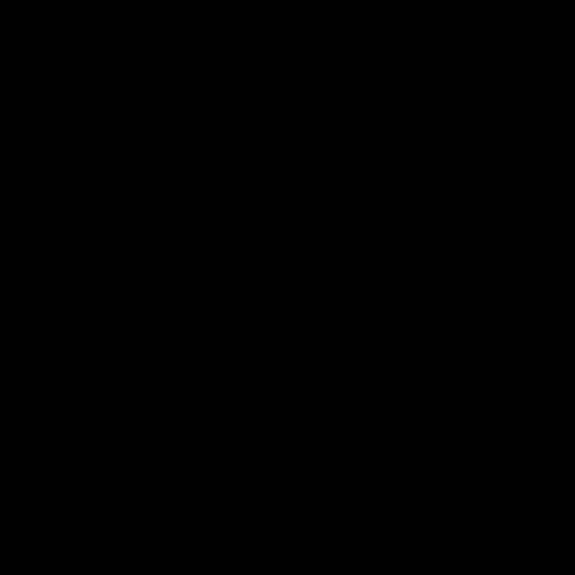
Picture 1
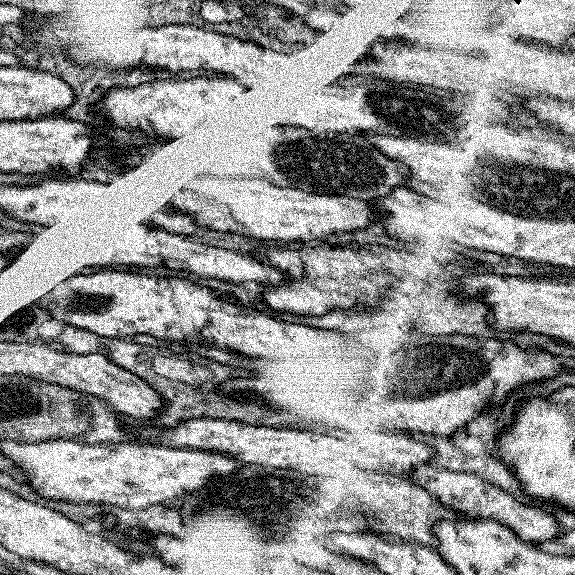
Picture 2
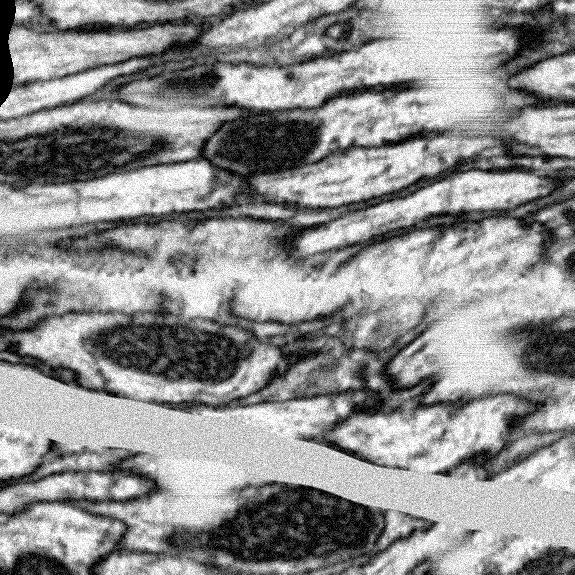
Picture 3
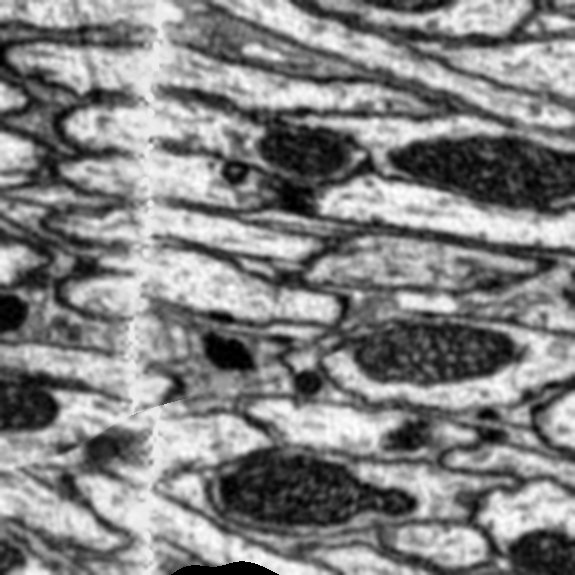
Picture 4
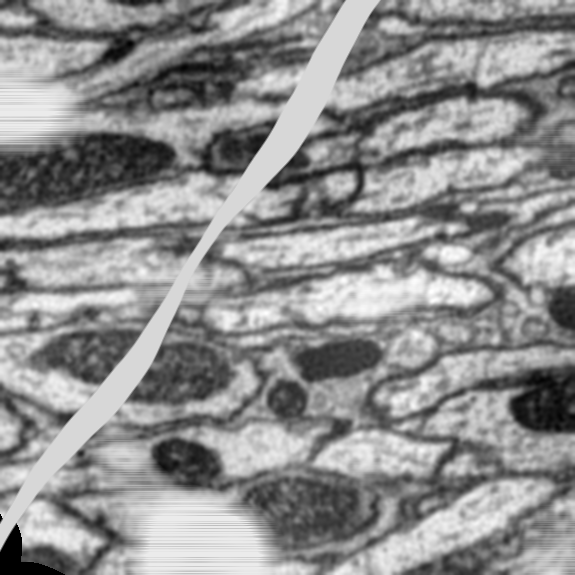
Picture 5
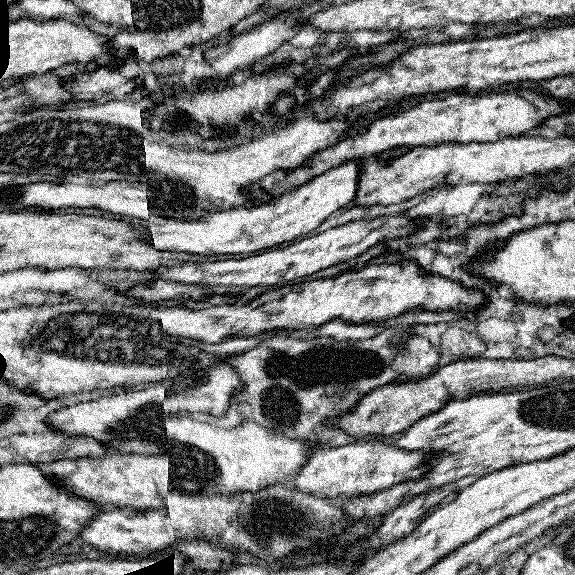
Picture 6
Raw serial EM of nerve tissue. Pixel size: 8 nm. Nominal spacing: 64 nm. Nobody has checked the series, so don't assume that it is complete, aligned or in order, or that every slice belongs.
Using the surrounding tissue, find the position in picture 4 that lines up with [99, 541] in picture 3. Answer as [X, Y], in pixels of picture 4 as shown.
[475, 516]

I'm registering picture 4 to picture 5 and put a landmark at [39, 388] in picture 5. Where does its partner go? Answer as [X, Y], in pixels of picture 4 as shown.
[536, 385]

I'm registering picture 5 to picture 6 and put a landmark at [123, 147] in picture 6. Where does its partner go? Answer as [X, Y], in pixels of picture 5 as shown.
[114, 158]

